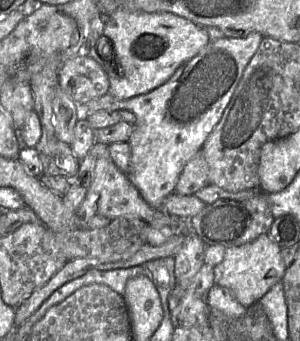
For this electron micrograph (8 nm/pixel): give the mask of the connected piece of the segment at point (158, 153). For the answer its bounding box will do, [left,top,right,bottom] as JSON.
[80,32,262,208]

